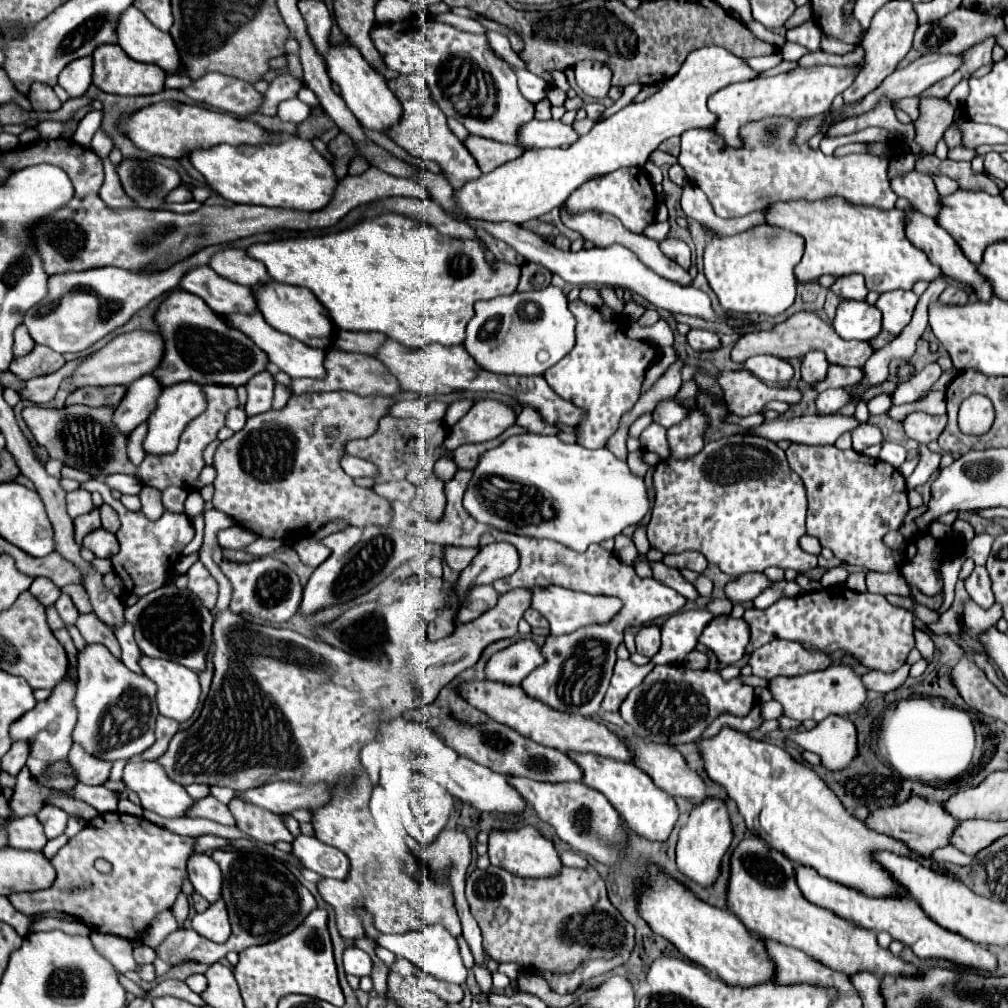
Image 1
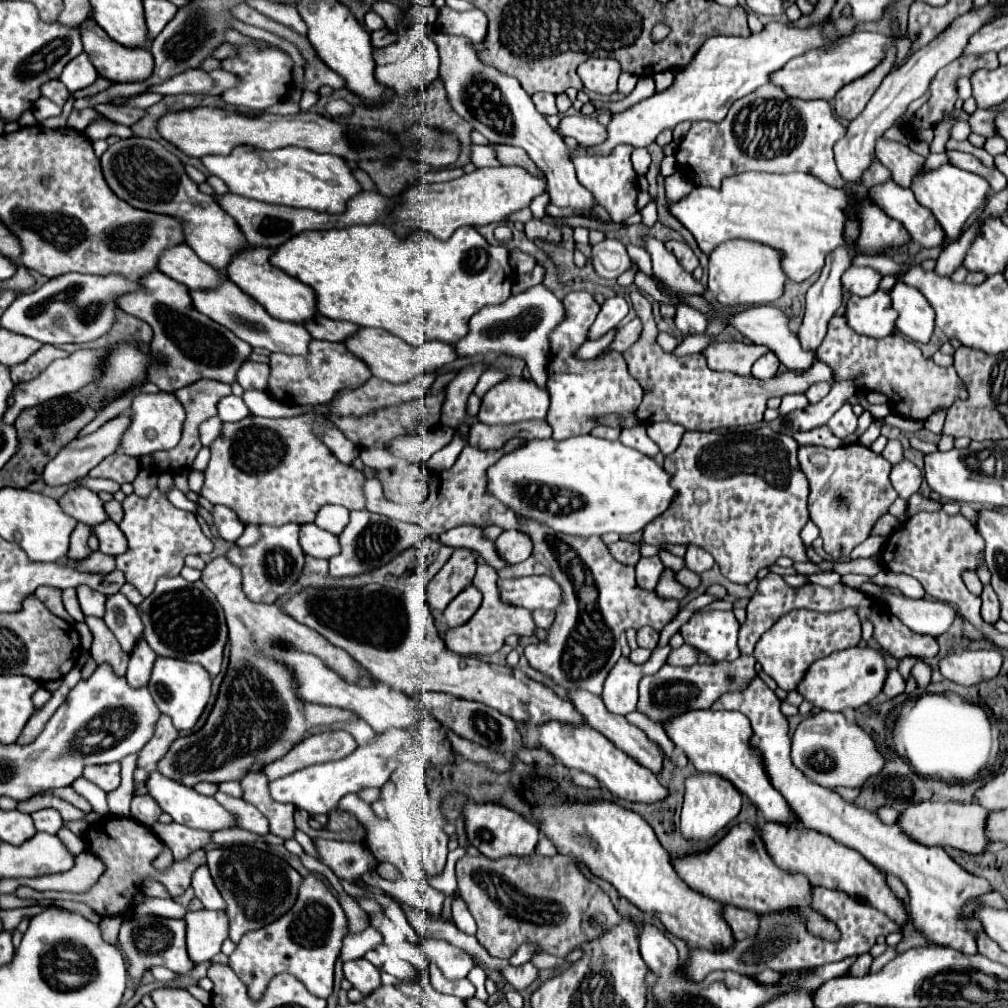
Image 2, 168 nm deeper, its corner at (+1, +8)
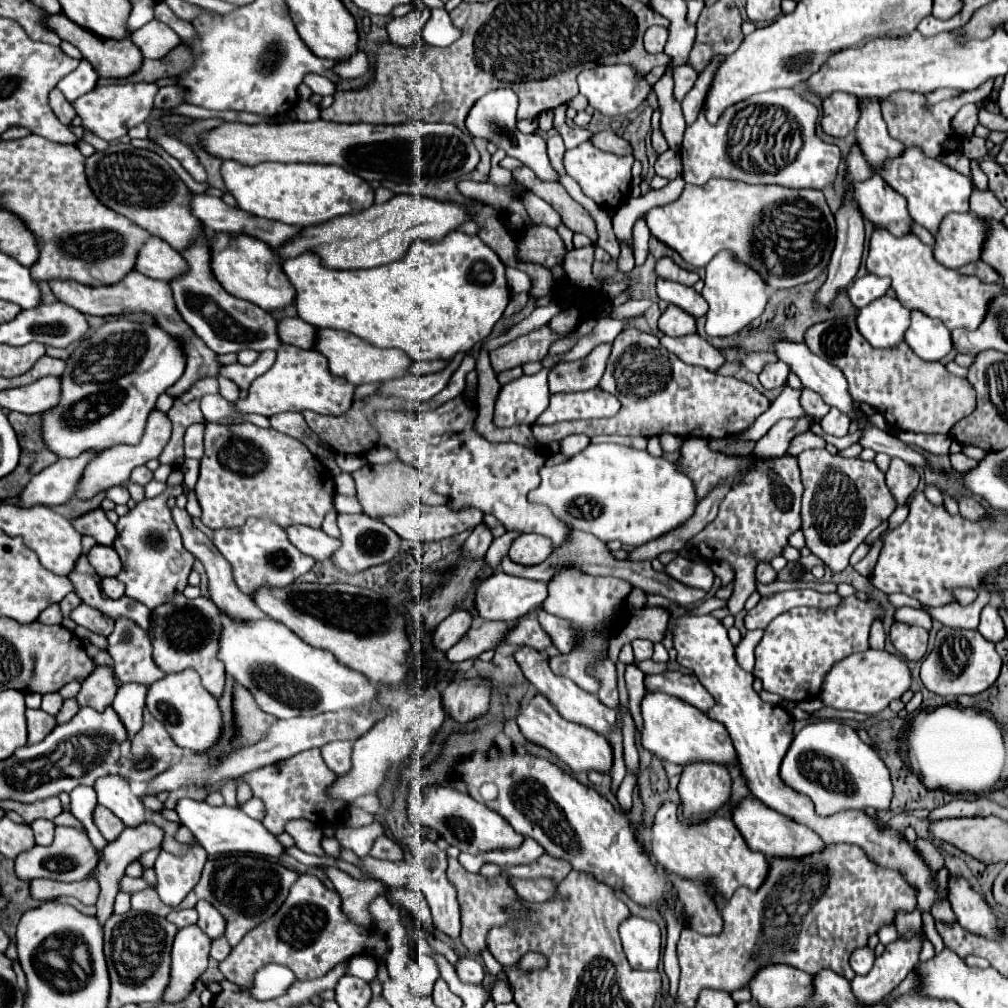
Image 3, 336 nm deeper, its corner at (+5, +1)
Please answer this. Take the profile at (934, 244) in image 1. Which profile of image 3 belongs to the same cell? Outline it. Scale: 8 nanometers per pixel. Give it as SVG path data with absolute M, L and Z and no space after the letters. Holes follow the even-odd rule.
M873 175L867 181L855 183L855 199L865 219L875 227L903 237L911 233L911 215L907 211L903 195L889 187L881 175Z

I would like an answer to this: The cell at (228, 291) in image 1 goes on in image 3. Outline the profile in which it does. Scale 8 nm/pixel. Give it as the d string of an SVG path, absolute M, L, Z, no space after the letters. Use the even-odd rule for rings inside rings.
M151 237L141 247L135 269L151 279L171 283L175 277L183 275L183 271L189 271L189 265L185 257L179 251L175 251L169 243L165 243L159 237Z

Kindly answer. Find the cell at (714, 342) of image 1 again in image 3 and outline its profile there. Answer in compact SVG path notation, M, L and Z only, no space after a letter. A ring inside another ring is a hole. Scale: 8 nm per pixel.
M669 305L659 317L659 329L669 337L683 337L683 335L697 333L697 323L683 309Z

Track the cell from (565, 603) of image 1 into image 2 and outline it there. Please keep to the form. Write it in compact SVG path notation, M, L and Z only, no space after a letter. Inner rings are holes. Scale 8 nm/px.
M521 576L497 580L501 600L527 610L555 610L561 604L561 588L549 576Z

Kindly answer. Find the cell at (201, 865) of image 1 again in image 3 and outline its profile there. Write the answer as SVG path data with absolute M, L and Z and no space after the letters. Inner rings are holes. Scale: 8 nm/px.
M199 901L197 905L195 905L195 909L197 909L197 913L199 913L199 921L197 921L197 925L211 937L211 939L217 939L217 937L221 937L223 933L225 933L225 919L223 919L223 915L209 903L209 901Z

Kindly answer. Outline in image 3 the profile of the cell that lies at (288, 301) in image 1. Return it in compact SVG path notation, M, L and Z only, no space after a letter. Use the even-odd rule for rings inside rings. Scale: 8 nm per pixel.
M217 233L211 241L211 269L223 289L231 295L237 295L239 299L257 303L267 313L281 311L295 301L295 289L283 273L279 261L279 255L275 255L267 243L261 243L255 237Z

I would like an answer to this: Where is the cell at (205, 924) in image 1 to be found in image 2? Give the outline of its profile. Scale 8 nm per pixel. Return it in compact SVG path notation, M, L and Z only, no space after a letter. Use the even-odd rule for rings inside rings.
M197 910L185 916L187 922L187 952L189 960L197 966L209 962L229 936L229 920L225 912Z

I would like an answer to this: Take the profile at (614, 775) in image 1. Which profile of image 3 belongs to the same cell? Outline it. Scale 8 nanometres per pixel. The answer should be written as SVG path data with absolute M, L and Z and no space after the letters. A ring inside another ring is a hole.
M535 695L527 703L527 707L523 707L523 711L517 715L517 725L519 725L519 729L527 741L551 751L573 773L601 771L603 775L611 775L611 767L613 767L611 743L603 735L599 735L599 733L595 733L583 725L575 725L575 723L563 719L543 695Z

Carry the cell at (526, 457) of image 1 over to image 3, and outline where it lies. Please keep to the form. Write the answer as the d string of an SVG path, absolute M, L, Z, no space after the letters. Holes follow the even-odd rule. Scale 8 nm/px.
M591 443L581 453L569 457L563 463L551 467L543 465L539 469L539 477L541 485L529 491L527 495L529 503L549 507L559 521L571 525L577 531L591 533L599 537L603 543L621 541L627 547L639 547L683 525L693 515L697 503L693 483L683 473L675 471L675 465L671 461L667 461L665 457L651 457L647 451L613 443L599 443L599 445Z

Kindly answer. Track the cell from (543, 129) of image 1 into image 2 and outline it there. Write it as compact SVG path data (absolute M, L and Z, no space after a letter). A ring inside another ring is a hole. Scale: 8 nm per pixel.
M583 114L563 116L557 132L561 136L573 136L583 146L603 144L603 140L607 140L605 126L599 124L595 116L591 118L591 116L583 116Z

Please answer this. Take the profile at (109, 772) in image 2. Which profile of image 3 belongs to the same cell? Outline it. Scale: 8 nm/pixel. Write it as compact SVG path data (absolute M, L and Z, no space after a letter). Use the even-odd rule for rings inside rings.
M119 775L99 777L93 789L97 791L99 803L113 811L127 827L135 827L147 819L147 811L139 797L131 793L127 779L121 779Z

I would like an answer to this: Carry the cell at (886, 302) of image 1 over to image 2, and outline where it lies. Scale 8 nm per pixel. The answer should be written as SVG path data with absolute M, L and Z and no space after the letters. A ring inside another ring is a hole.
M897 282L891 290L893 308L899 312L897 330L907 338L927 344L935 330L935 310L929 306L925 296L903 282Z

